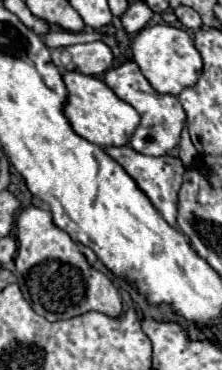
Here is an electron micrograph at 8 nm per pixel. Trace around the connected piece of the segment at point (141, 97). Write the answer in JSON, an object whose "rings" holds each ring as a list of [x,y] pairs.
{"rings":[[[125,61],[113,69],[109,69],[105,73],[105,83],[115,91],[115,95],[119,99],[123,99],[125,103],[129,103],[139,115],[141,115],[141,123],[137,127],[137,131],[133,133],[129,145],[143,153],[143,155],[175,155],[177,147],[179,147],[179,137],[181,137],[181,129],[185,127],[185,111],[179,105],[179,99],[175,95],[161,95],[157,93],[149,81],[143,77],[143,73],[139,71],[137,63],[133,61]]]}

